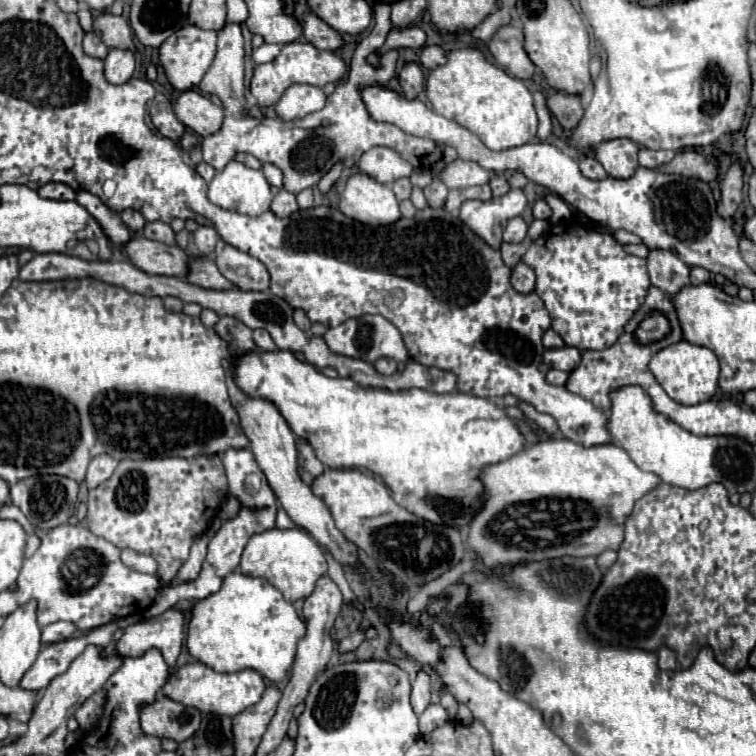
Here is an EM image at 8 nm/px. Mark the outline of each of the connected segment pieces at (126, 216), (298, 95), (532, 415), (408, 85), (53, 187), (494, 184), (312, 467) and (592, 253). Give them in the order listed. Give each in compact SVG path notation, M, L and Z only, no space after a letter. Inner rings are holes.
M125 209L125 211L121 213L121 219L123 219L123 223L125 223L131 231L135 231L135 233L141 233L141 227L145 227L143 215L141 215L139 211L135 211L135 209Z
M291 85L283 97L277 101L275 111L281 119L293 121L299 117L305 117L313 111L323 109L325 105L325 93L321 87L315 85Z
M519 403L519 407L525 411L525 415L527 415L531 421L535 421L539 427L543 427L549 435L555 435L557 423L555 423L555 419L553 419L551 415L545 415L545 413L535 411L533 407L529 407L529 403Z
M407 63L399 73L399 85L403 89L405 99L415 99L423 91L423 73L415 63Z
M45 183L37 189L37 193L45 199L75 199L75 191L65 183Z
M495 175L489 185L493 189L493 197L501 197L501 195L505 195L509 191L509 183L505 181L503 175Z
M297 437L297 469L299 469L301 481L307 485L311 485L313 479L321 475L325 469L323 463L317 459L313 447L301 437Z
M565 225L565 231L549 231L547 237L543 235L531 243L521 261L535 271L535 293L541 295L551 315L551 327L561 335L565 345L577 347L579 351L601 351L611 347L619 339L625 323L645 301L647 289L651 285L649 275L645 271L645 259L627 255L621 243L613 239L613 235L595 229L585 229L581 225Z

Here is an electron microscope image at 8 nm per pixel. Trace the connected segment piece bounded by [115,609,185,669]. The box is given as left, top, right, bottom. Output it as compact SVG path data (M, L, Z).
M169 609L153 619L129 625L117 641L115 651L119 657L141 657L149 649L159 649L169 669L175 669L175 661L183 645L183 627L183 615Z

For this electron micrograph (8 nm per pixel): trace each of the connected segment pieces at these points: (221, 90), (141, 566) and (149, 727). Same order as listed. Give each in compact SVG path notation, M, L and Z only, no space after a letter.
M225 23L223 29L219 29L219 41L217 41L217 55L211 63L211 67L207 69L199 89L207 95L217 95L227 113L235 113L235 115L243 115L247 109L247 91L243 85L243 61L245 61L245 53L243 53L243 35L241 35L241 27L237 23Z
M123 549L121 551L121 561L135 569L135 571L141 571L141 573L155 573L157 571L157 561L149 555L143 555L143 553L135 553L133 549Z
M161 695L153 705L141 711L141 729L147 735L169 737L177 743L195 735L201 723L201 711L195 707L185 707L165 695Z

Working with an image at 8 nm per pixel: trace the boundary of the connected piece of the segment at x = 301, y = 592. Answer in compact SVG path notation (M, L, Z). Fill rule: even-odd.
M267 529L249 539L241 555L239 569L245 575L267 579L273 587L277 587L283 593L285 601L293 603L311 595L315 581L323 577L327 571L327 561L315 539L303 533L301 529Z

